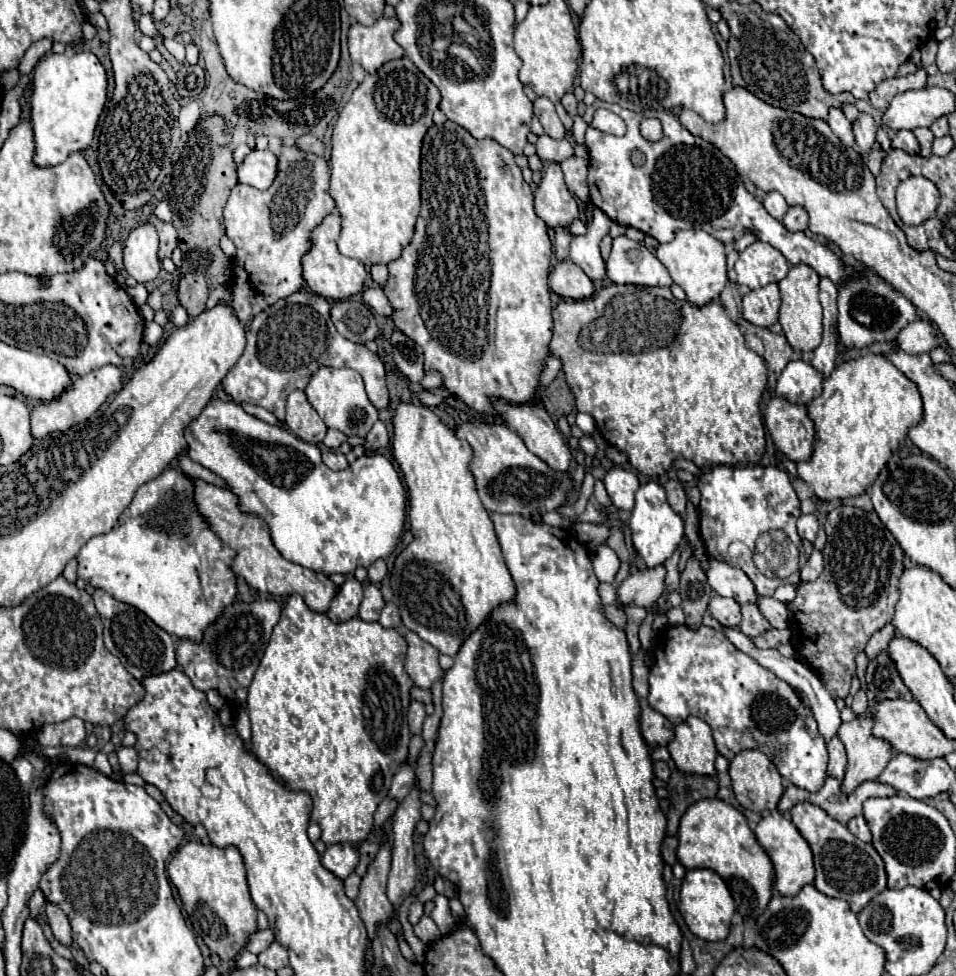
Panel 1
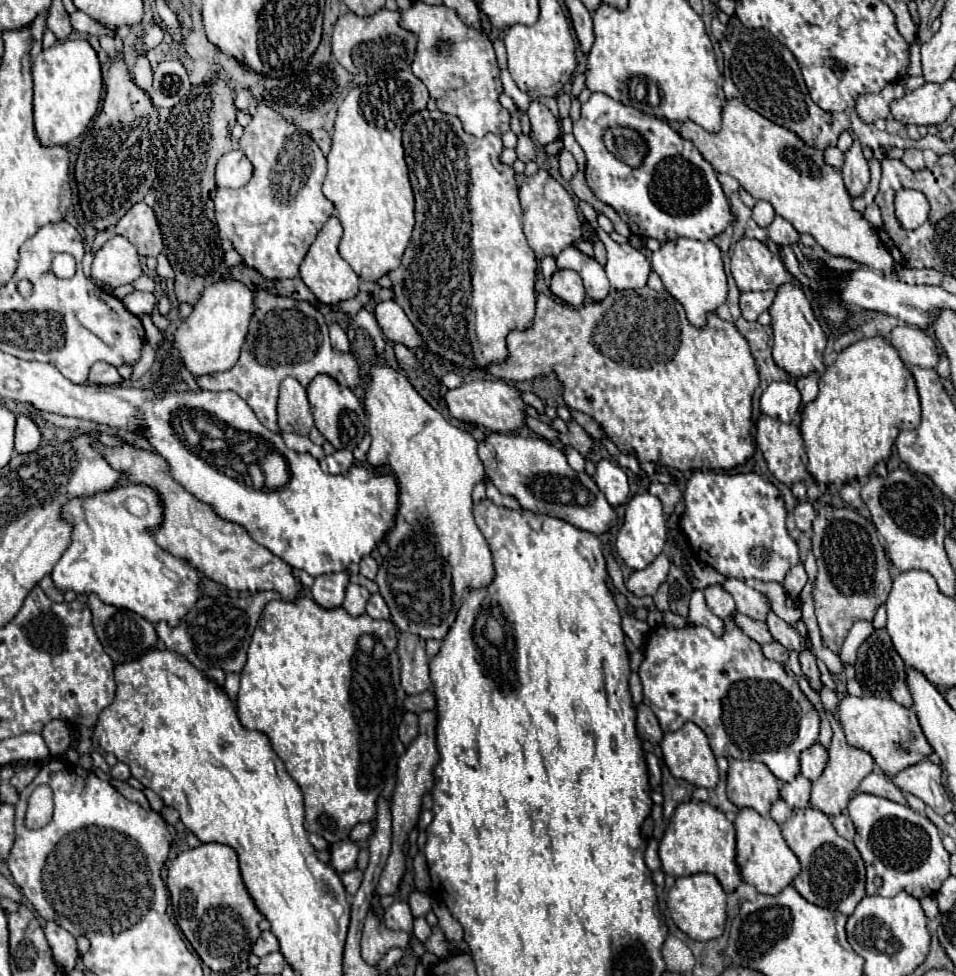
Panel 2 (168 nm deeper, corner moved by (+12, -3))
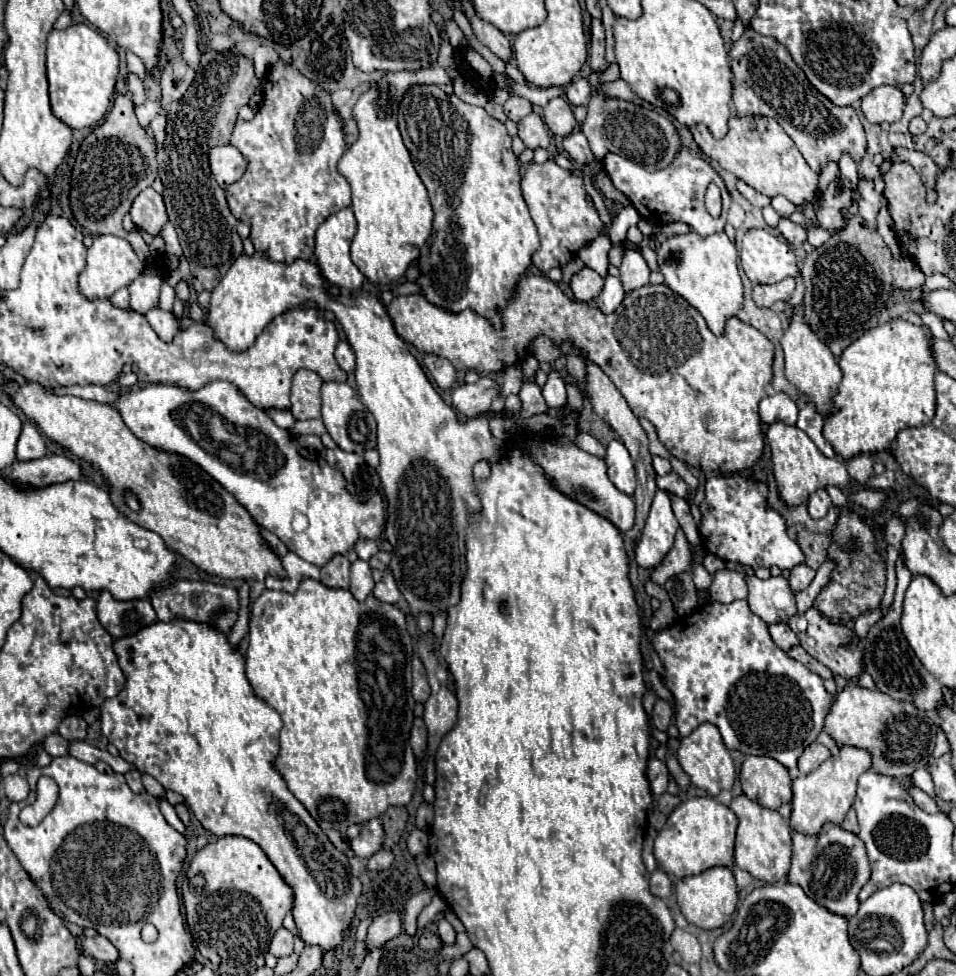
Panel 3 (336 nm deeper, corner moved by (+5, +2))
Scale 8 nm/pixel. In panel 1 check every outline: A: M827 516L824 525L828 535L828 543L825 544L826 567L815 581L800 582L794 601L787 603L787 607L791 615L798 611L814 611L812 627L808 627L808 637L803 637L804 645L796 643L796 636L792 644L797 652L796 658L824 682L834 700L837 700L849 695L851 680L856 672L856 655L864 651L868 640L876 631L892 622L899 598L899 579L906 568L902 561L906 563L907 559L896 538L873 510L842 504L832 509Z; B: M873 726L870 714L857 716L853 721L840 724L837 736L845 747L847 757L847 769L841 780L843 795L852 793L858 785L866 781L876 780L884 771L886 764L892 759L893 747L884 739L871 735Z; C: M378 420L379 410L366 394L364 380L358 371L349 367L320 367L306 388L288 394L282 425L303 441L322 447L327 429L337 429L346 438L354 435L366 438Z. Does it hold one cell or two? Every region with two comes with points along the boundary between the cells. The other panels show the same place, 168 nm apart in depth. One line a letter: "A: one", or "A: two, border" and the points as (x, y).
A: one
B: one
C: two, border (303, 389), (309, 403), (329, 428)

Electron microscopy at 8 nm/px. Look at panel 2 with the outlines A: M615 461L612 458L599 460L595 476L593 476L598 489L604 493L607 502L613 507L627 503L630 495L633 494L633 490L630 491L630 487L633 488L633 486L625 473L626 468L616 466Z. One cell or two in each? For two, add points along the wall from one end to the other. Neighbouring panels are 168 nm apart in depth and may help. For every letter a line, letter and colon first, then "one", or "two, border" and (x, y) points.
A: one

